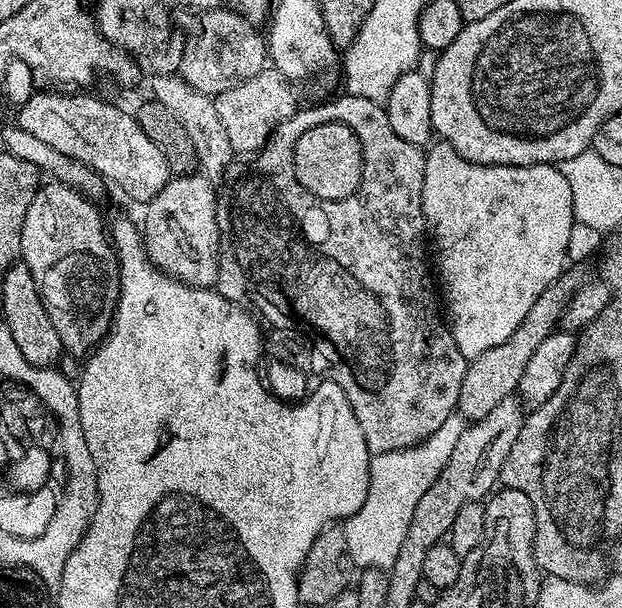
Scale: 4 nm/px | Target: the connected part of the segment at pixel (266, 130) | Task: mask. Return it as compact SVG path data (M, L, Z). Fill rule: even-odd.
M264 69L261 73L257 73L257 77L249 77L236 87L225 89L222 97L215 99L219 117L228 130L232 152L254 153L269 142L275 133L275 127L293 110L291 98L294 97L295 91L291 87L294 86L281 72Z

